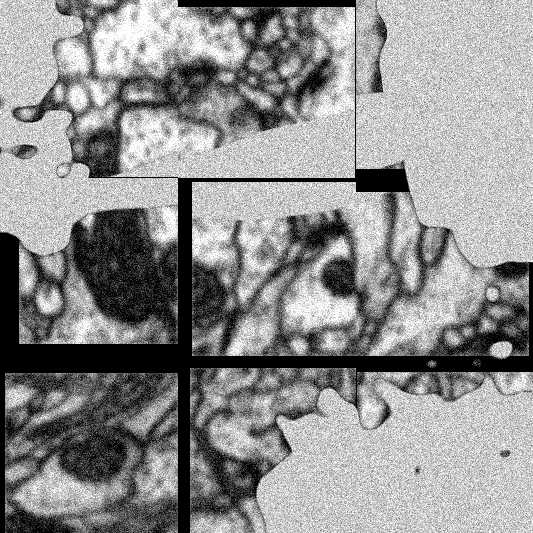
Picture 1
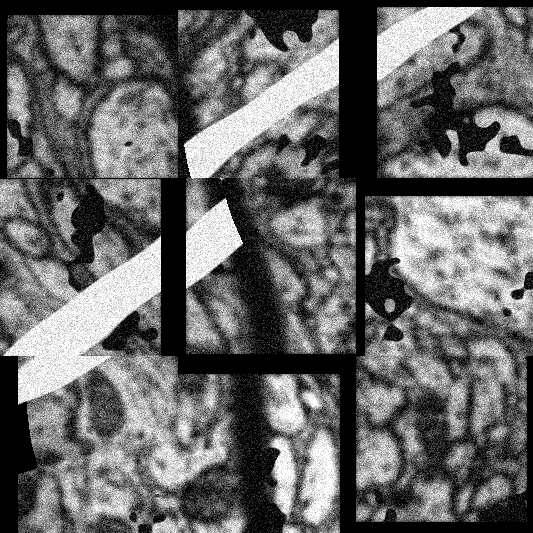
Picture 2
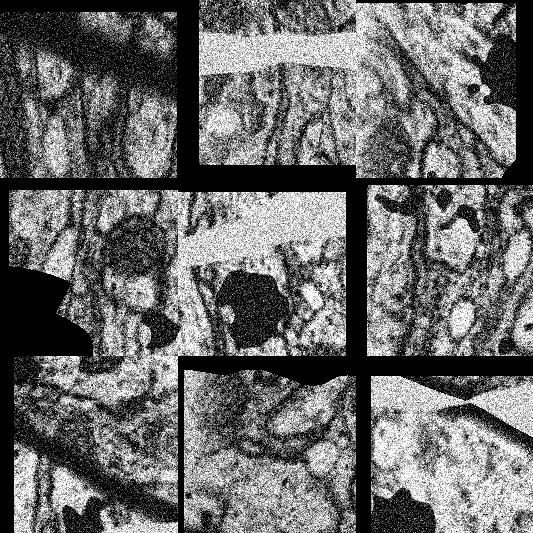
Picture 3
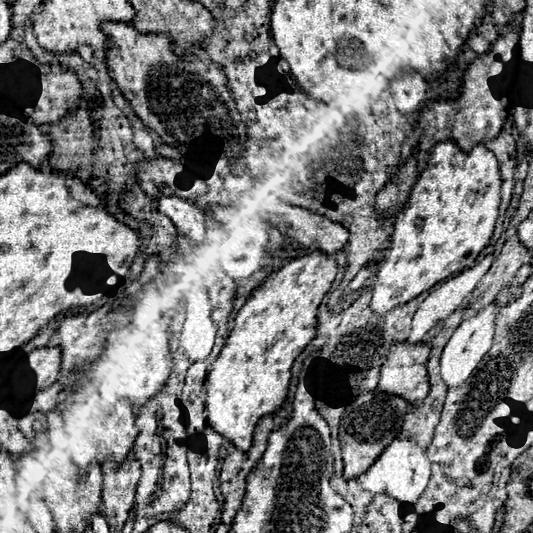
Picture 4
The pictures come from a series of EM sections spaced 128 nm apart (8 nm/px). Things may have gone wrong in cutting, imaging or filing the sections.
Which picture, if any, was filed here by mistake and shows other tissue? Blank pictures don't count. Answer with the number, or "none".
1

